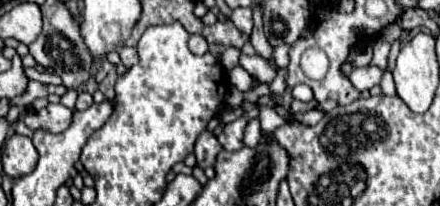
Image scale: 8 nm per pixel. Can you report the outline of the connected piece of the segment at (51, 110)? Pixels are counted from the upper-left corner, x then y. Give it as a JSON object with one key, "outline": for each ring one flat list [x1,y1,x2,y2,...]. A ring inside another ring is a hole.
{"outline":[[49,103,45,109,41,109,37,113,27,113,25,125,31,129,45,129,49,133,61,133,69,127,71,113,73,111,63,107,61,103,57,103,57,105]]}

